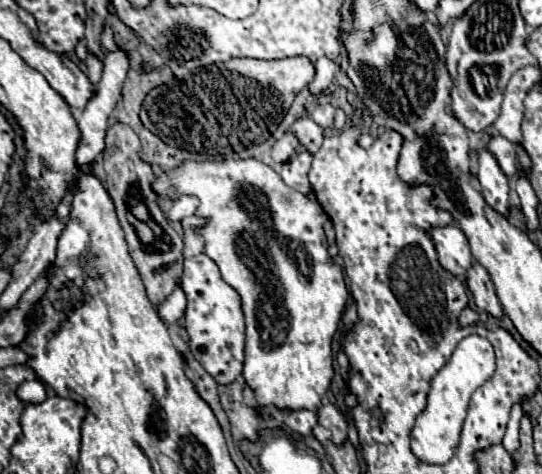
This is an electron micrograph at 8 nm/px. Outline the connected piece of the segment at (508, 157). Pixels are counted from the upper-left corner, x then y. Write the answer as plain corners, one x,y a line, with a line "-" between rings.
496,134
486,148
496,156
500,168
504,170
504,174
508,176
508,180
516,178
516,152
514,152
514,144
504,140
500,134

